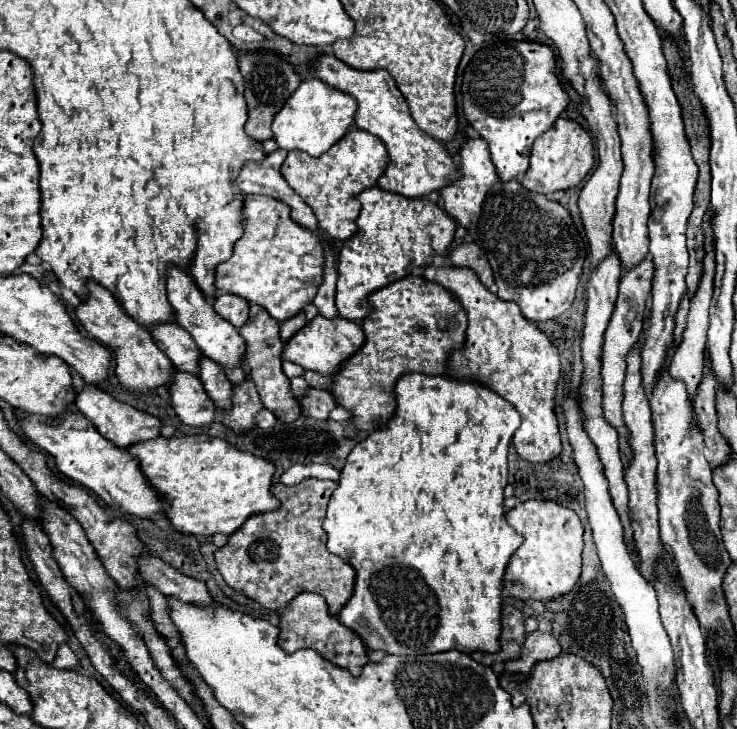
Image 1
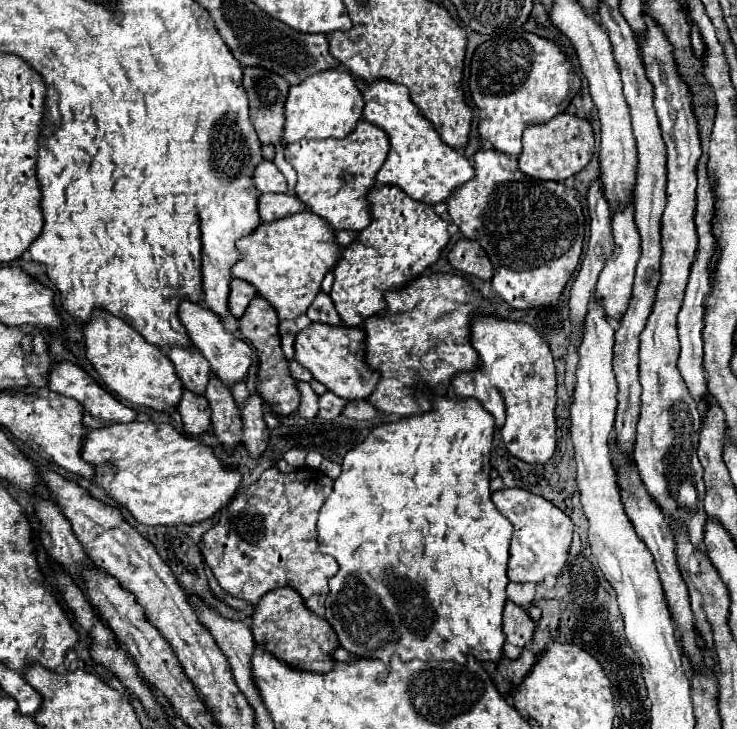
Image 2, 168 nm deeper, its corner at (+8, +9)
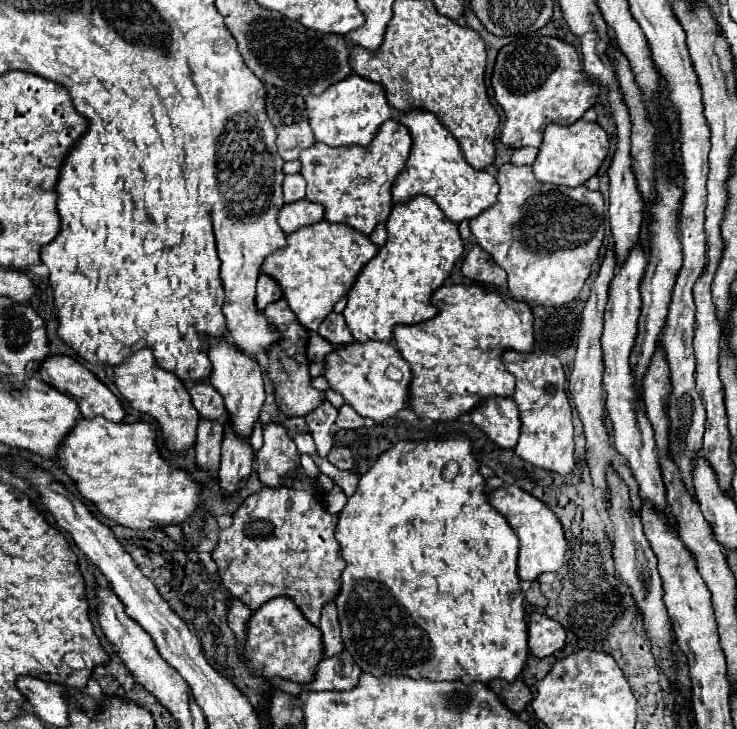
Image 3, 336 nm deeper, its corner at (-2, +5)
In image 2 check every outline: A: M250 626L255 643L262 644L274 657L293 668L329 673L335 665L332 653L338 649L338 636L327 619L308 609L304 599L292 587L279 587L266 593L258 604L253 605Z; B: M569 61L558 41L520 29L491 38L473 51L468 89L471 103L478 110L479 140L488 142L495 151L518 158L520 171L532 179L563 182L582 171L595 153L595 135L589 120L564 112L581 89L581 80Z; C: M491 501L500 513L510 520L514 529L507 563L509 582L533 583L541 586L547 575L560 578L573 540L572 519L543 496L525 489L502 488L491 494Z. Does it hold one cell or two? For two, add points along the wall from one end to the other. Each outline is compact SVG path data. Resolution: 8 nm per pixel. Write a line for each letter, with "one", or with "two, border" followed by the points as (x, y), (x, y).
A: one
B: two, border (563, 112), (555, 114), (545, 122), (530, 124), (522, 132), (522, 148), (518, 158)
C: one

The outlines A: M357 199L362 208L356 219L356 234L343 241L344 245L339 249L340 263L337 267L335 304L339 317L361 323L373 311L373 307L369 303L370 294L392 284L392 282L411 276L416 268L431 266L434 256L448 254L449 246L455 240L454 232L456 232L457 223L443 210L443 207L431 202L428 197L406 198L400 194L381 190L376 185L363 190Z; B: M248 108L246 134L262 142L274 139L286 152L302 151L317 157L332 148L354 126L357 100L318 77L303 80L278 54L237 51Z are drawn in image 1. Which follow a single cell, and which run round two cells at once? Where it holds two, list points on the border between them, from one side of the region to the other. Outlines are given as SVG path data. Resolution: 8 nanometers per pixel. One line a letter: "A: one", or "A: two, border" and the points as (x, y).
A: one
B: two, border (302, 81), (271, 121), (270, 127), (274, 138)

